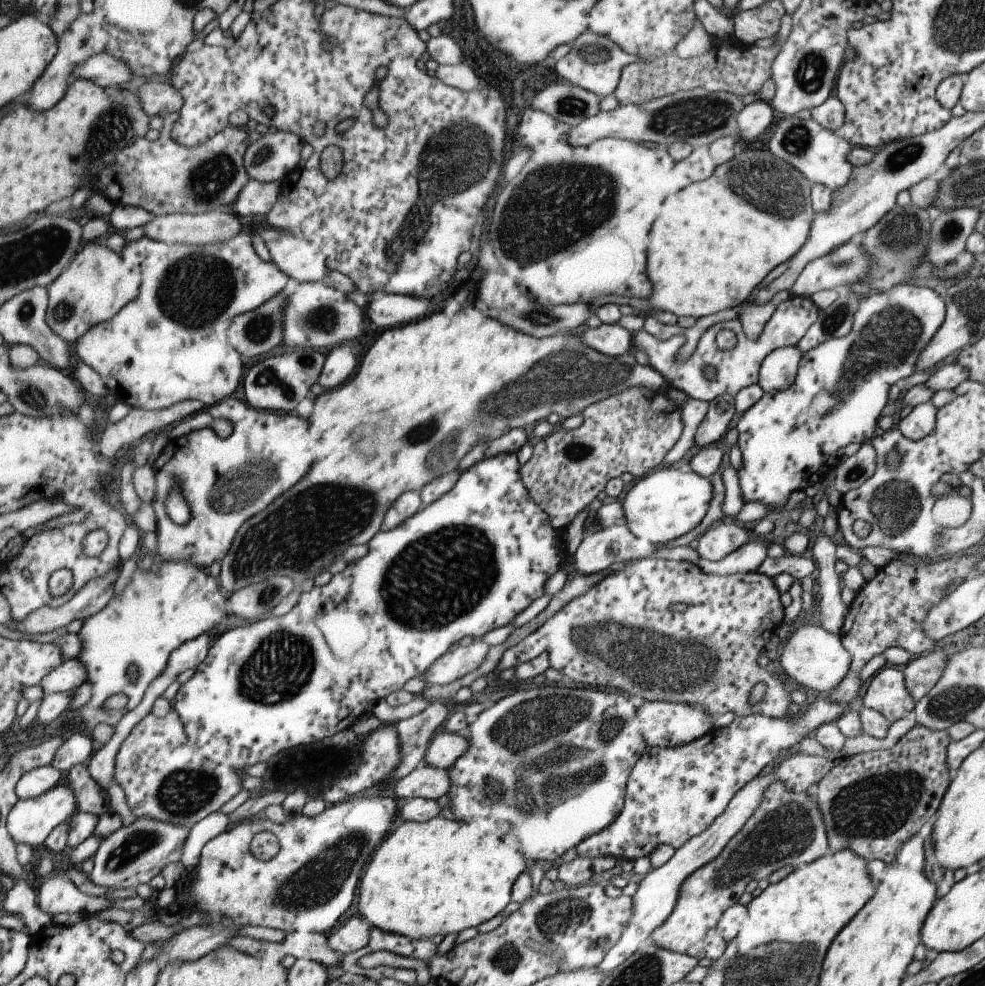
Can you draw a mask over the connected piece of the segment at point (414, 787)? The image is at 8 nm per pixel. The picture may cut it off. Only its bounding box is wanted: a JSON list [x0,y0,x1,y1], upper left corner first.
[394,759,451,802]

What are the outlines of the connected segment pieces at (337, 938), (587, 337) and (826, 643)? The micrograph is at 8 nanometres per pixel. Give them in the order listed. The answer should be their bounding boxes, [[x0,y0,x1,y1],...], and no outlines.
[[329,914,375,956],[581,323,632,357],[778,624,850,694]]

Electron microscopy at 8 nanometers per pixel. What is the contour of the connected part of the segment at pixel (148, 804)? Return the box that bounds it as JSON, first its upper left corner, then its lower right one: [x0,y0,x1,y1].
[116,708,246,827]

